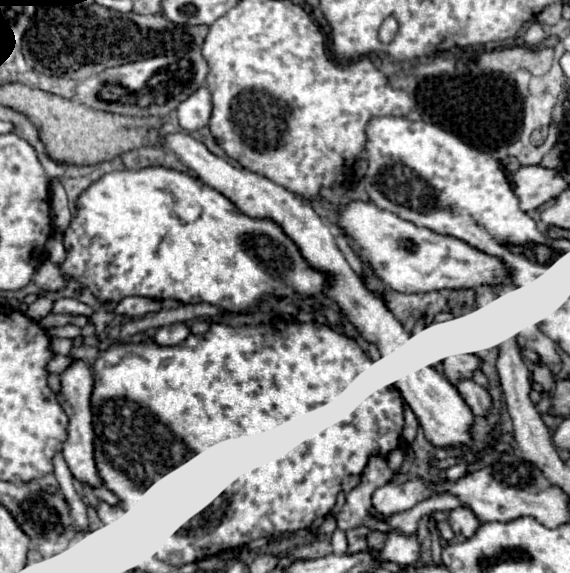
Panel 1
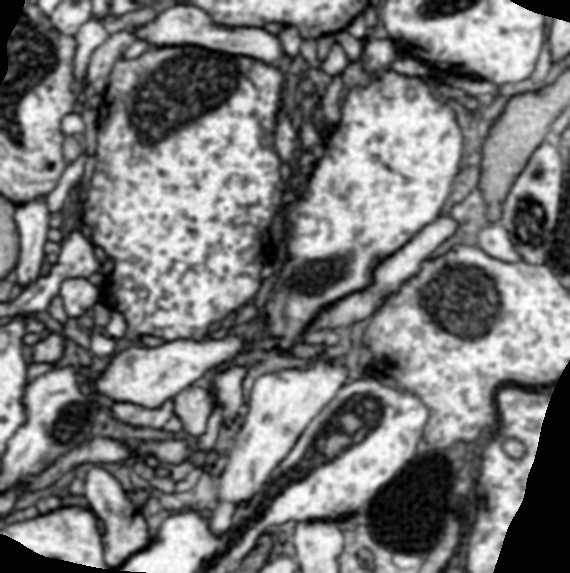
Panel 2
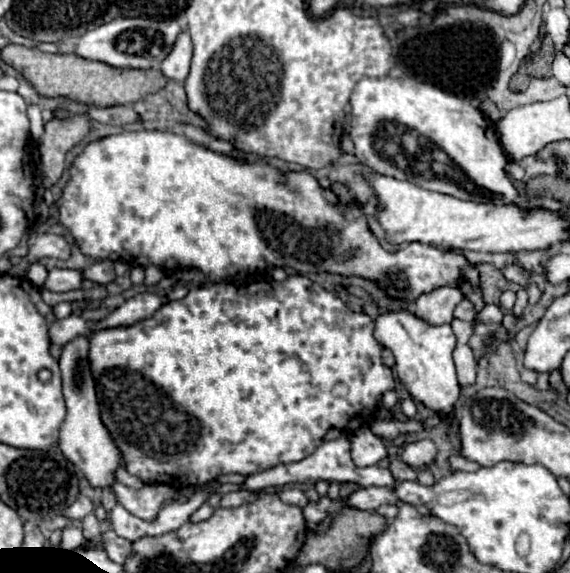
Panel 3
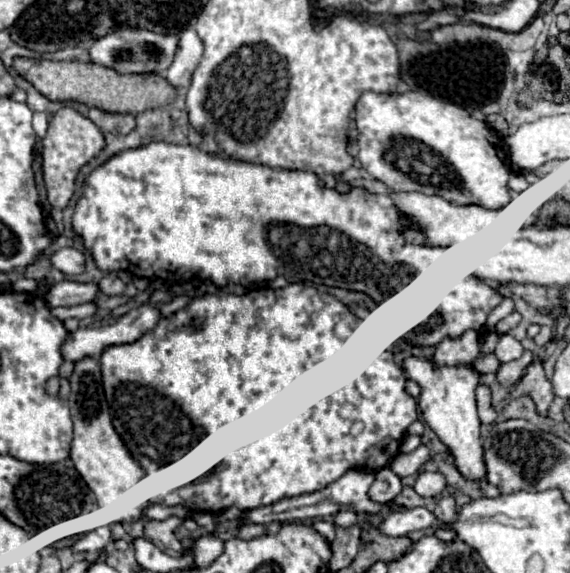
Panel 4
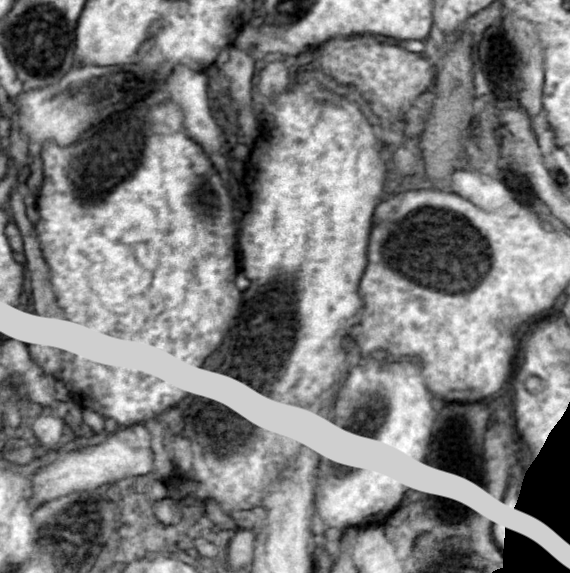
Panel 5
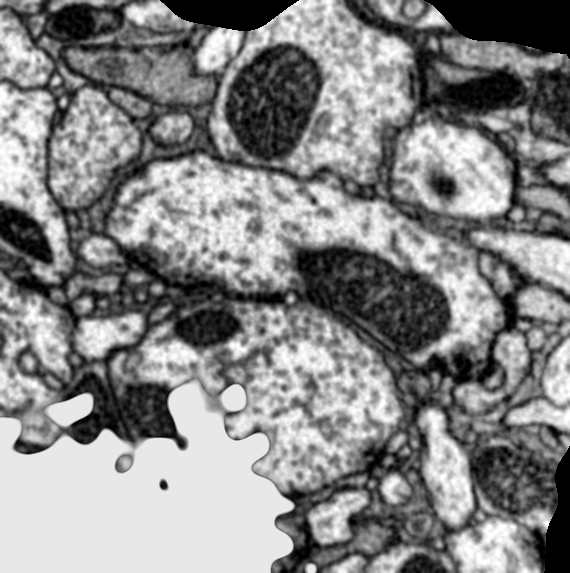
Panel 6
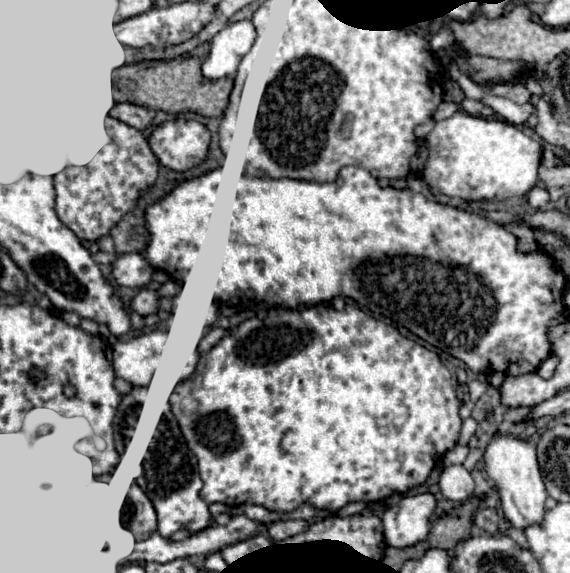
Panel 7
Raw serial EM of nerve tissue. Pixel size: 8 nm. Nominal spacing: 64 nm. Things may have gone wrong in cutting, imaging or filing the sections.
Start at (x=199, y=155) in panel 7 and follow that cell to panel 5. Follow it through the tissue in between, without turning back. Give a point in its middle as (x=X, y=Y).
(x=403, y=160)

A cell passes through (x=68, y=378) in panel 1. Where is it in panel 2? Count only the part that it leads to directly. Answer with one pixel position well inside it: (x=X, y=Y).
(x=179, y=25)

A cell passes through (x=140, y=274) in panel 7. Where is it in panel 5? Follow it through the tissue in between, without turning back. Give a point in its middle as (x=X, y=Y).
(x=273, y=81)

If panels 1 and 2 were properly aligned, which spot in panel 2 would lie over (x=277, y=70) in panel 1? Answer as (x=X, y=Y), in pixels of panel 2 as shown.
(x=507, y=331)

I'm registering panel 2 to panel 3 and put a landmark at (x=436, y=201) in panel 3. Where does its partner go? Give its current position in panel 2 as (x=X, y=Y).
(x=284, y=442)

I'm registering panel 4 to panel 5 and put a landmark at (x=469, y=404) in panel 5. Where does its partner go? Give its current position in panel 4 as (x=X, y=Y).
(x=400, y=58)

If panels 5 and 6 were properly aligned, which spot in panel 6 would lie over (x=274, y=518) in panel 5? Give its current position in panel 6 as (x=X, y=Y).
(x=505, y=270)

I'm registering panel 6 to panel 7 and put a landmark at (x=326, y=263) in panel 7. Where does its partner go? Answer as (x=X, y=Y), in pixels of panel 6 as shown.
(x=286, y=256)

